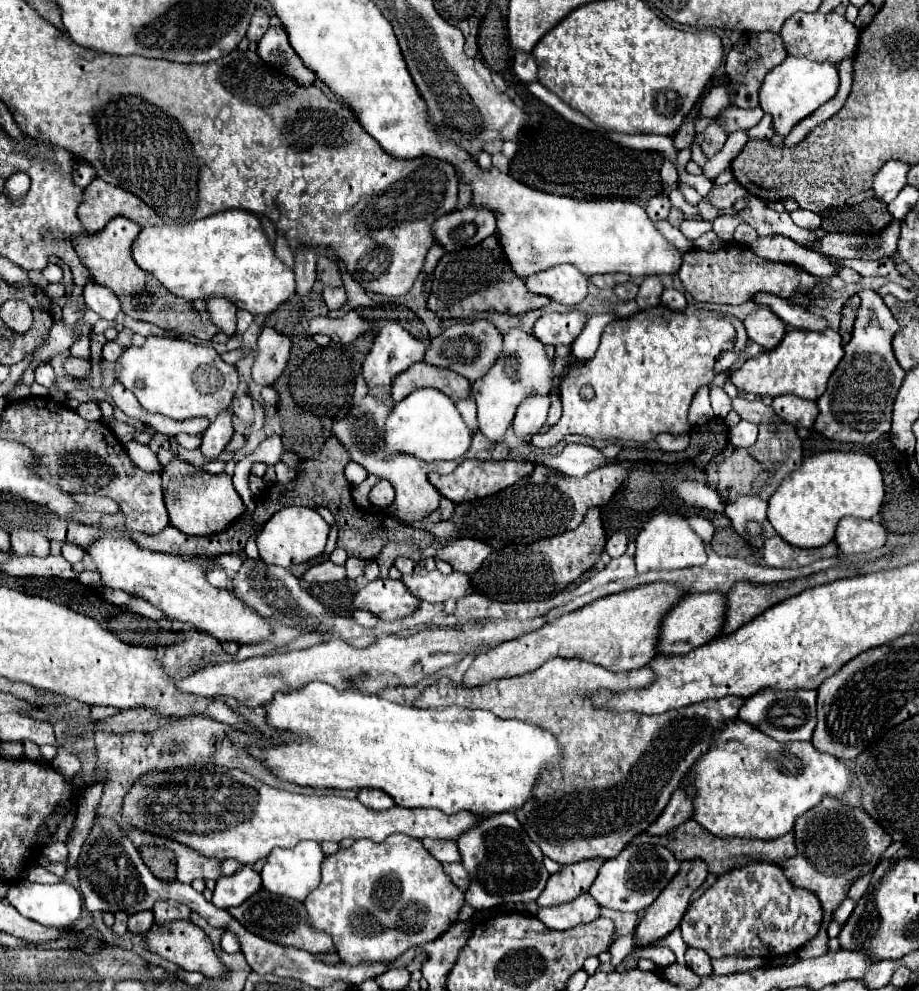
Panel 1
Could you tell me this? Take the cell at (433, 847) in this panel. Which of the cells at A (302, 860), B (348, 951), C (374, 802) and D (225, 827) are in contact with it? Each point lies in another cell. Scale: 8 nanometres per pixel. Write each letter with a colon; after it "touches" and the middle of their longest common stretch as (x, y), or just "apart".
A: apart
B: touches (429, 853)
C: apart
D: touches (438, 838)

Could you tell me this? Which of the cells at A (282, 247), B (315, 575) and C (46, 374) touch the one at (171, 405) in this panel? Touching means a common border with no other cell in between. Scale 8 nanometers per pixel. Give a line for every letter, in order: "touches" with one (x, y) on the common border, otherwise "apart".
A: apart
B: apart
C: apart

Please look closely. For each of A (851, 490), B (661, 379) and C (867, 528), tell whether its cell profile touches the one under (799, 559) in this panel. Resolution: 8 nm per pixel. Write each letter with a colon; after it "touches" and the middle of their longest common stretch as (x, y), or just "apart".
A: touches (800, 546)
B: apart
C: touches (836, 545)

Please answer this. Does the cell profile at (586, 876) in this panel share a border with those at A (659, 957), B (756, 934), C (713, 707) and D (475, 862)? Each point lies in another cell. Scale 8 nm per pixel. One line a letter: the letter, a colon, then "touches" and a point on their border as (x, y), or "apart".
A: apart
B: apart
C: touches (587, 858)
D: touches (544, 888)

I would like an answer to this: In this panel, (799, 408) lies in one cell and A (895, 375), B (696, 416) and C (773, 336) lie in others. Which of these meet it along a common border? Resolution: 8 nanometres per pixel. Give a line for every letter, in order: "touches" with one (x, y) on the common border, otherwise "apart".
A: touches (817, 414)
B: apart
C: apart

